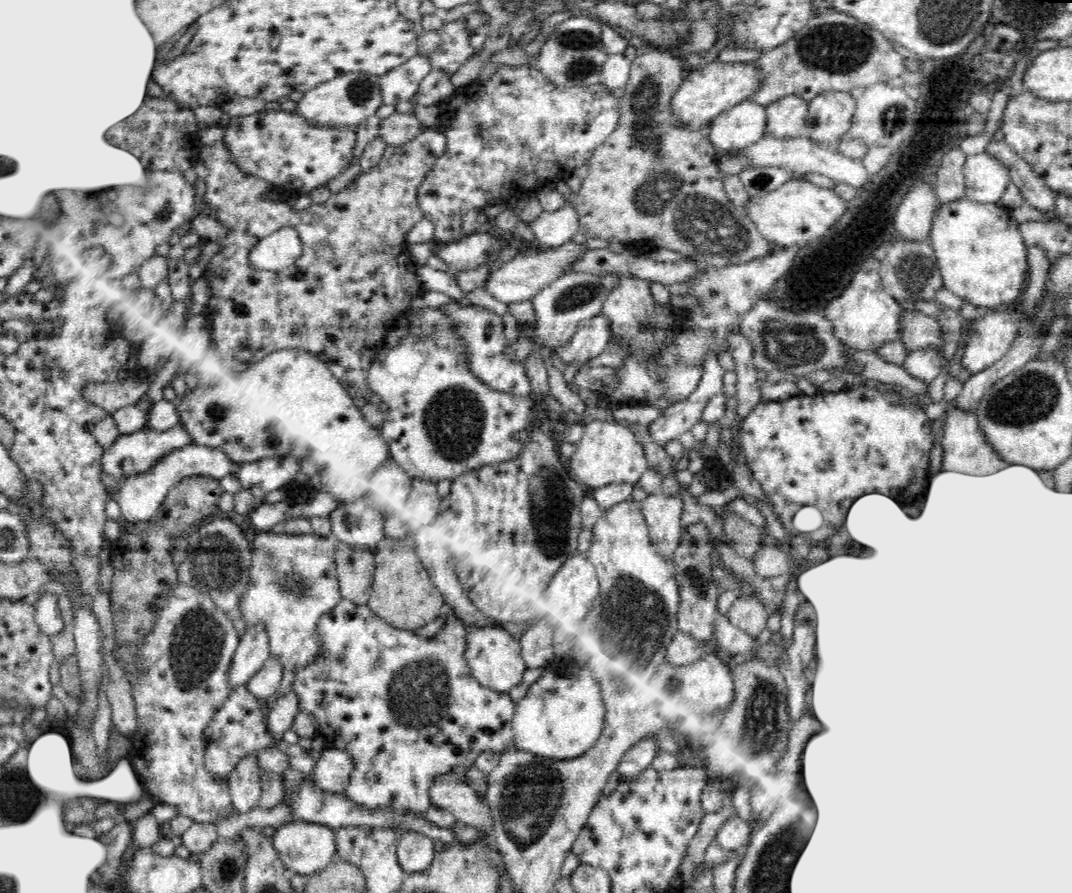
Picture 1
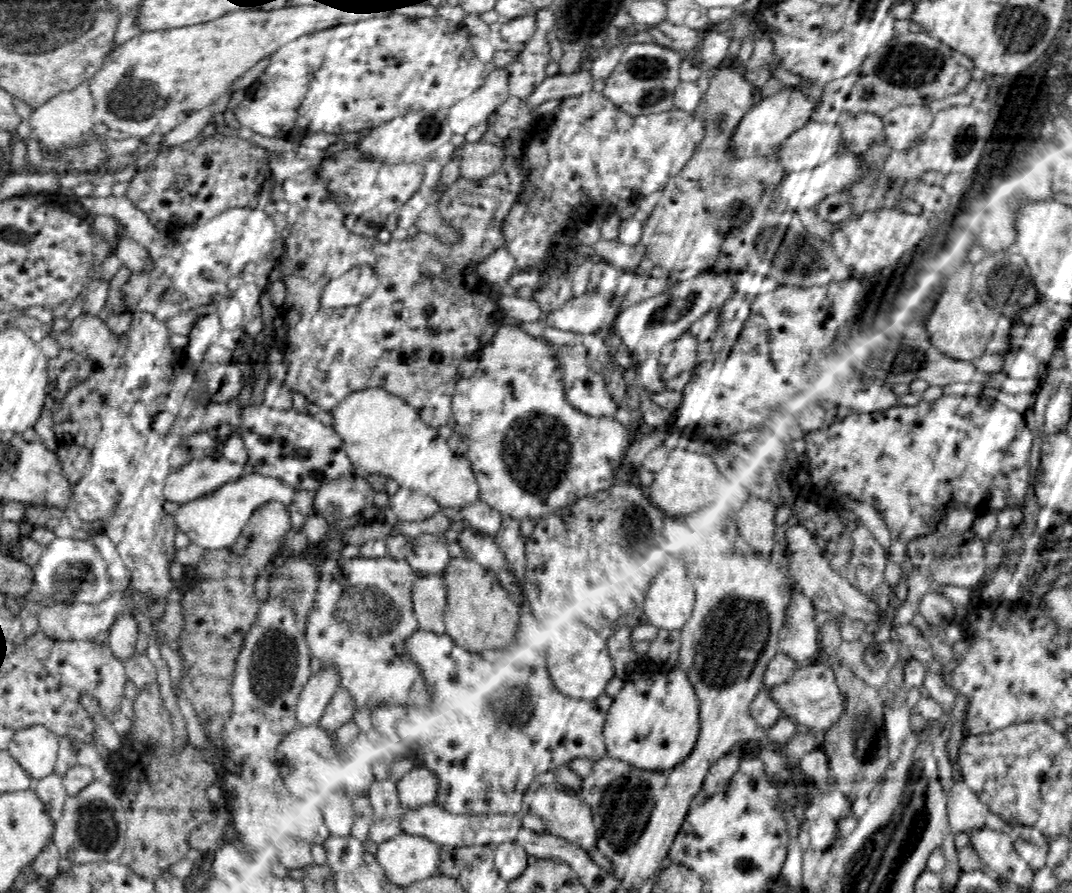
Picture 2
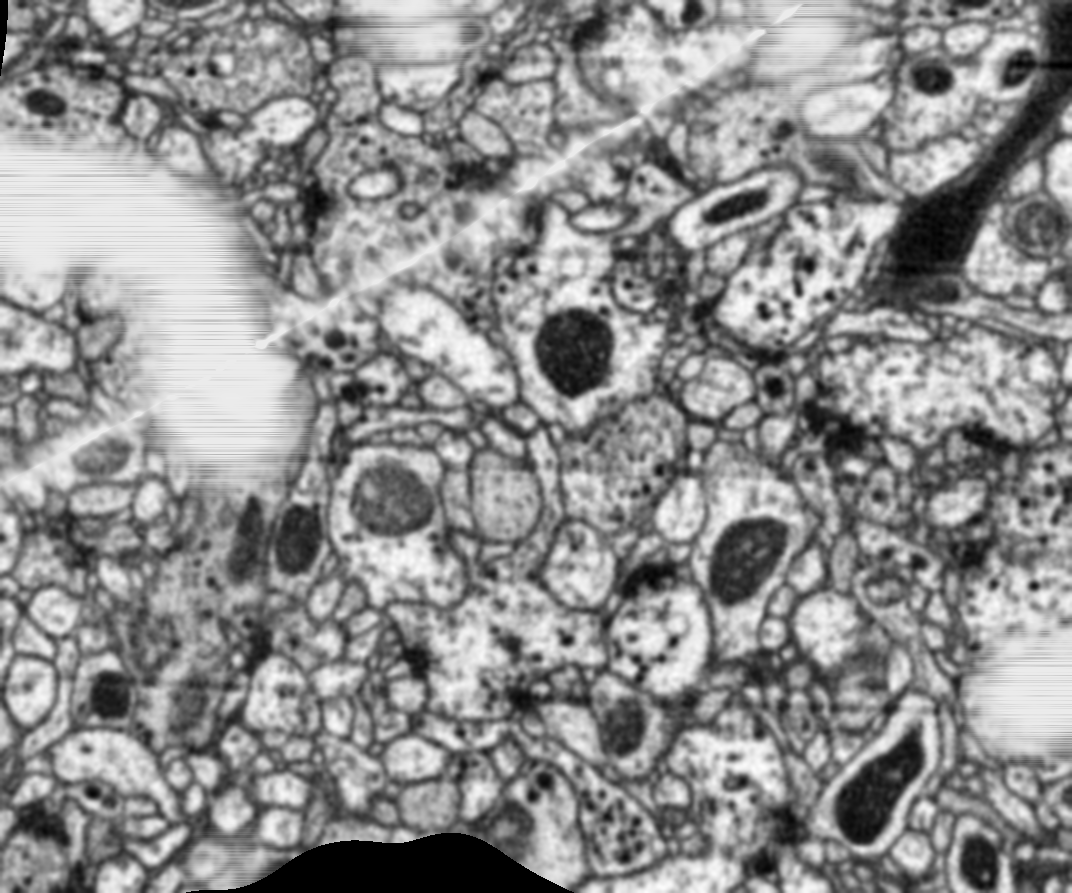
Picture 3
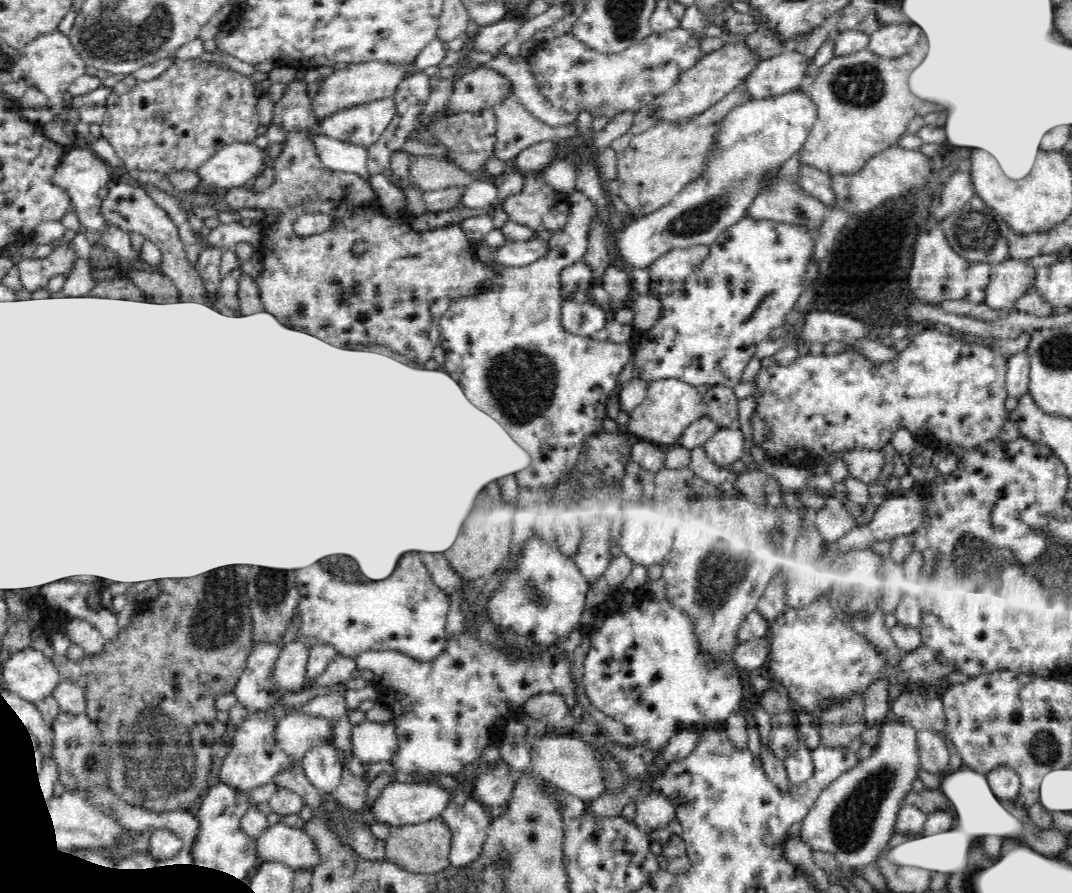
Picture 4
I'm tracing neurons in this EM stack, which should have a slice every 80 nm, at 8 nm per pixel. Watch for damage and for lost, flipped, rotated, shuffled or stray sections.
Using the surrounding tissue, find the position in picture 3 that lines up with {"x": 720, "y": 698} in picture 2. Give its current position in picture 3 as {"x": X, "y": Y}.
{"x": 727, "y": 623}

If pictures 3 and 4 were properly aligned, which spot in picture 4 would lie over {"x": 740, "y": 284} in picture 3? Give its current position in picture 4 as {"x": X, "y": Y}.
{"x": 683, "y": 312}

